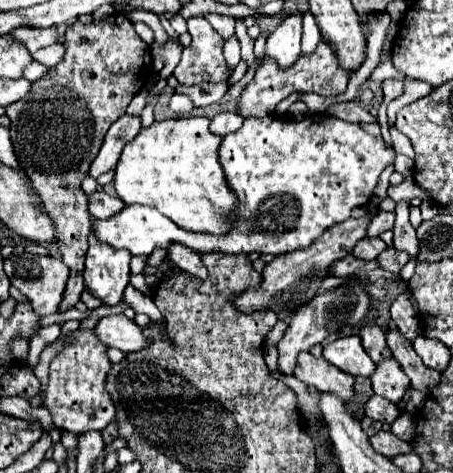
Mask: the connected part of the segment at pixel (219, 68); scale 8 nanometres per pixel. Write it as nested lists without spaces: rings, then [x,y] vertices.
[[[204,16],[190,18],[188,32],[192,36],[192,44],[182,50],[182,60],[174,70],[176,80],[186,86],[202,84],[202,80],[226,82],[232,70],[226,66],[222,56],[222,36],[208,24]]]

